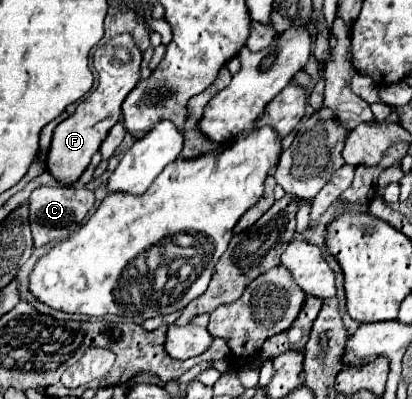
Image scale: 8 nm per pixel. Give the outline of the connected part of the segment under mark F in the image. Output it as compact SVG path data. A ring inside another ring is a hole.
M129 33L117 35L105 45L97 47L93 55L93 67L99 73L99 87L77 105L75 113L61 121L53 131L51 149L47 155L47 169L51 175L55 175L63 185L69 185L81 177L81 173L87 169L93 153L99 149L103 139L107 137L109 129L121 119L121 105L129 91L139 83L141 79L141 59L143 53L135 45L133 37Z

